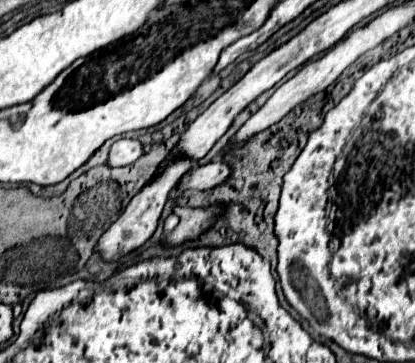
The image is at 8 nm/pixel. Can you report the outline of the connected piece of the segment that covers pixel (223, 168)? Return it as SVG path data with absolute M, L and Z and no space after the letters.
M219 159L219 161L211 161L207 165L195 167L189 173L185 173L179 187L181 189L205 191L205 189L213 189L213 187L221 185L223 181L229 179L229 175L231 175L231 167Z

